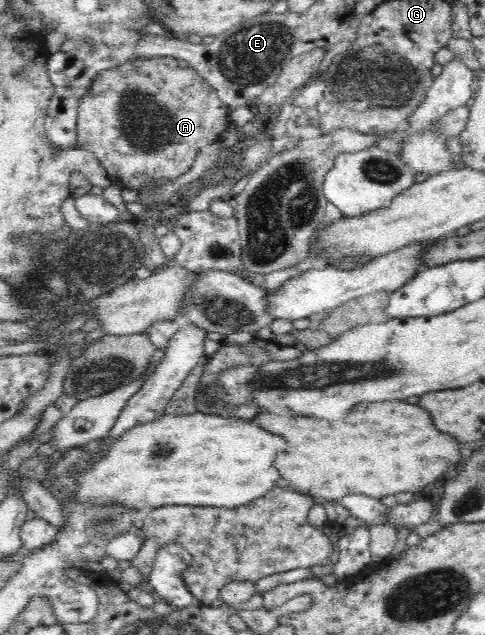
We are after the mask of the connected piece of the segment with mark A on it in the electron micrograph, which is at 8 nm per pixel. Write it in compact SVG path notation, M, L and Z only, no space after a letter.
M158 56L152 58L152 60L144 60L144 62L140 62L140 64L144 64L144 66L136 66L136 64L130 64L130 62L126 62L126 64L122 63L116 66L116 68L102 71L99 76L95 76L85 95L80 97L77 108L78 116L76 125L78 148L92 152L92 155L96 157L100 165L105 169L108 179L112 184L118 185L122 189L130 188L137 191L148 186L148 182L154 182L154 180L174 180L174 178L178 178L180 174L186 174L186 172L192 168L192 164L196 162L196 156L202 152L203 148L206 148L208 144L218 142L223 131L229 128L229 124L232 124L229 116L229 106L226 106L226 104L219 99L217 90L212 88L185 60Z

